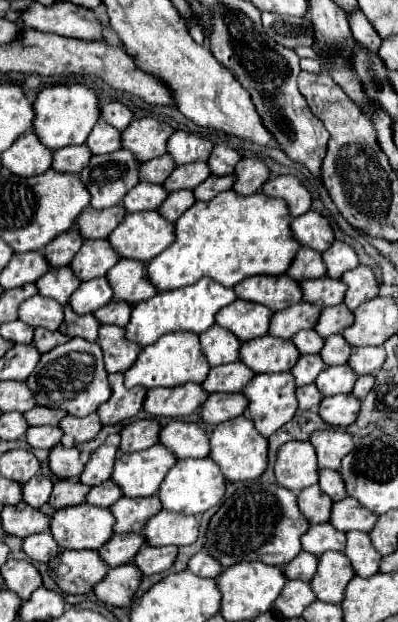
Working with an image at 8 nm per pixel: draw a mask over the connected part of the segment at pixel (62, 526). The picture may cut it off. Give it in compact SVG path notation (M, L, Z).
M79 504L59 508L51 518L51 534L61 548L97 550L113 536L115 516L111 508Z

